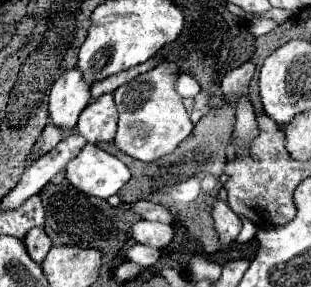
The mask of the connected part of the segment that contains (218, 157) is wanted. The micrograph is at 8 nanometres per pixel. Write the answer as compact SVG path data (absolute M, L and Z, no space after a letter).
M225 100L223 106L211 108L193 128L193 132L169 154L155 162L139 162L131 156L123 154L113 142L99 142L97 146L107 150L109 154L117 156L121 162L127 164L131 170L131 180L119 190L119 196L123 202L137 202L137 200L149 200L163 206L169 206L169 210L177 216L181 216L181 224L187 228L189 238L195 238L203 244L205 252L217 252L219 250L219 236L215 230L215 222L211 218L213 212L213 200L217 198L217 190L221 186L209 186L209 190L203 190L201 182L205 178L219 180L223 174L225 162L227 162L227 146L231 140L235 128L235 102Z

